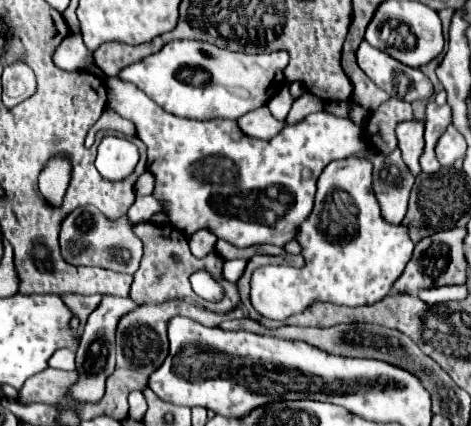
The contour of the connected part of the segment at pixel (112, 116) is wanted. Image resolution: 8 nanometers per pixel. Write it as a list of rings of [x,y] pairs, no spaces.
[[[106,107],[106,109],[104,109],[104,113],[102,113],[102,117],[98,119],[98,123],[93,125],[87,134],[86,147],[91,147],[93,145],[95,135],[98,131],[108,129],[122,131],[122,133],[126,133],[126,135],[134,135],[134,133],[136,133],[136,131],[134,131],[134,125],[132,125],[130,121],[122,119],[116,111],[112,111],[110,107]]]

